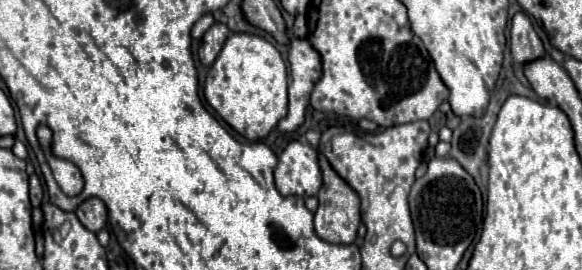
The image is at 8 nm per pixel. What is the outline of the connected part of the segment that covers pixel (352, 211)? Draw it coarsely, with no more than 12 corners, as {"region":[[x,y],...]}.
{"region":[[324,155],[314,231],[328,243],[354,243],[360,199]]}

